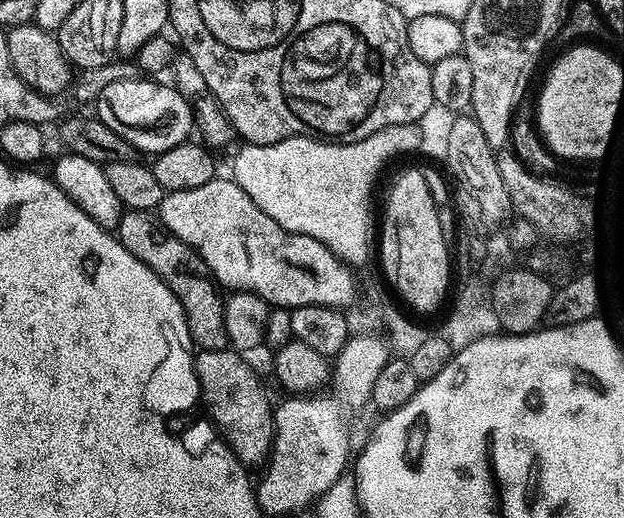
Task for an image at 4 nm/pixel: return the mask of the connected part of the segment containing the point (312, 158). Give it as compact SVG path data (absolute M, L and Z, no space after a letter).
M391 124L389 127L383 127L380 131L375 131L365 139L345 142L326 142L318 138L309 137L287 137L280 141L276 141L271 146L244 144L233 161L232 180L238 183L243 191L256 203L257 207L265 211L271 219L273 219L280 227L289 233L305 234L310 238L317 239L318 242L326 246L335 257L338 257L341 263L347 265L348 268L356 269L366 263L369 255L369 243L373 241L373 233L371 237L371 229L373 227L373 217L371 215L371 193L373 191L373 183L376 181L379 173L384 169L385 165L391 160L401 155L407 155L415 152L423 143L423 137L418 130L416 124Z

